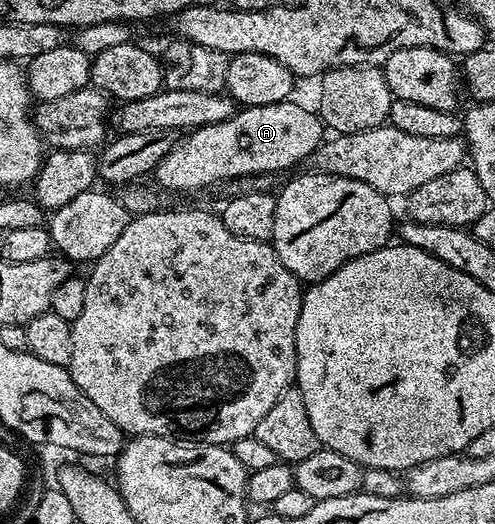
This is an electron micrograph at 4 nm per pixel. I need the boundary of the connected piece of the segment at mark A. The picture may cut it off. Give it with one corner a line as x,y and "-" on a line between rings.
294,102
242,107
235,110
230,119
194,128
183,138
186,139
183,143
175,142
164,161
154,168
152,175
158,178
157,186
163,192
202,191
213,183
225,184
245,175
279,173
305,159
307,162
324,141
324,124
317,110
310,108
309,111

